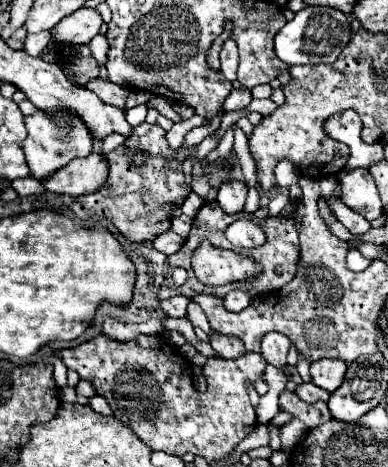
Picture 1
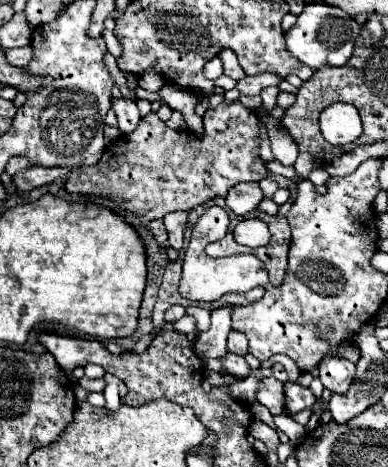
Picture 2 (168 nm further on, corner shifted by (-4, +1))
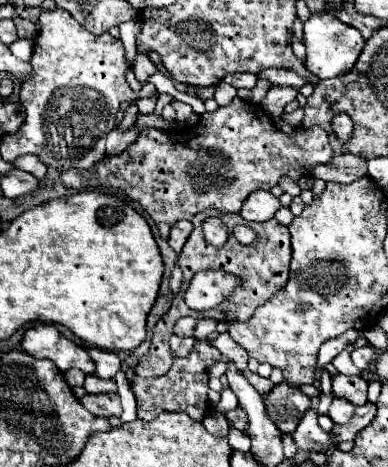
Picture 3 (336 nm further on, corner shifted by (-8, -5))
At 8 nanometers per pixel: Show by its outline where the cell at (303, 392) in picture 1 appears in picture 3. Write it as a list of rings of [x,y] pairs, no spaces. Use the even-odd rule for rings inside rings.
[[[286,382],[276,384],[266,396],[262,396],[262,402],[270,420],[284,434],[292,434],[296,430],[298,422],[310,406],[310,398]]]

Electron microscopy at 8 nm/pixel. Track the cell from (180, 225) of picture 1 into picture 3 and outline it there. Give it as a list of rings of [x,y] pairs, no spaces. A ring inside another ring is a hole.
[[[180,220],[180,222],[176,222],[176,224],[172,226],[172,230],[170,230],[170,236],[168,236],[170,248],[172,248],[174,252],[180,252],[182,246],[184,246],[184,242],[188,240],[190,232],[192,232],[192,222],[190,222],[190,220]]]

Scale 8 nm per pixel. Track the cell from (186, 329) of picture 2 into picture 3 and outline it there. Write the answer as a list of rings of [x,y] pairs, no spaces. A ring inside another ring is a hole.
[[[172,336],[170,338],[170,348],[172,348],[172,356],[174,358],[184,358],[184,356],[188,356],[190,354],[190,350],[192,350],[192,346],[194,346],[194,338],[178,338],[178,336]]]

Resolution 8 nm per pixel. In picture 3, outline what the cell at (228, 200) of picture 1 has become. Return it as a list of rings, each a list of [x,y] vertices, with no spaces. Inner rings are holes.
[[[256,190],[246,198],[246,202],[240,210],[240,216],[248,222],[266,222],[266,220],[274,218],[274,214],[280,206],[282,204],[276,196],[272,196],[266,190]]]

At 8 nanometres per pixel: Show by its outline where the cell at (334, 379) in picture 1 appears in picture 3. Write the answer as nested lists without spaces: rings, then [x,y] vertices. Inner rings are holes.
[[[338,374],[332,378],[332,392],[340,398],[346,398],[354,406],[362,406],[368,402],[366,390],[368,390],[368,382],[362,376]]]

